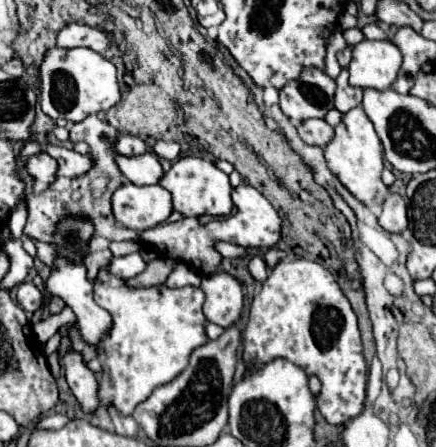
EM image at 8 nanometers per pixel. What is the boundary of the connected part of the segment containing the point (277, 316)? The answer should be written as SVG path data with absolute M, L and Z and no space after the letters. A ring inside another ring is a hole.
M299 258L281 260L267 280L261 284L261 292L253 298L247 328L243 330L243 362L249 368L263 368L269 360L287 358L305 370L305 374L315 374L321 380L321 394L317 396L317 408L329 424L345 424L363 412L365 402L365 382L367 364L363 360L361 334L357 328L357 316L341 292L337 280L321 264Z

